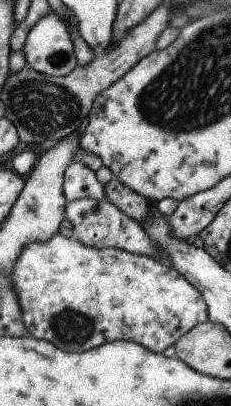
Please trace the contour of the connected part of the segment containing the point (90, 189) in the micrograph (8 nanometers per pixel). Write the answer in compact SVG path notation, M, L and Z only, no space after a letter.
M71 162L64 173L63 189L70 202L81 198L105 200L104 186L85 162Z

